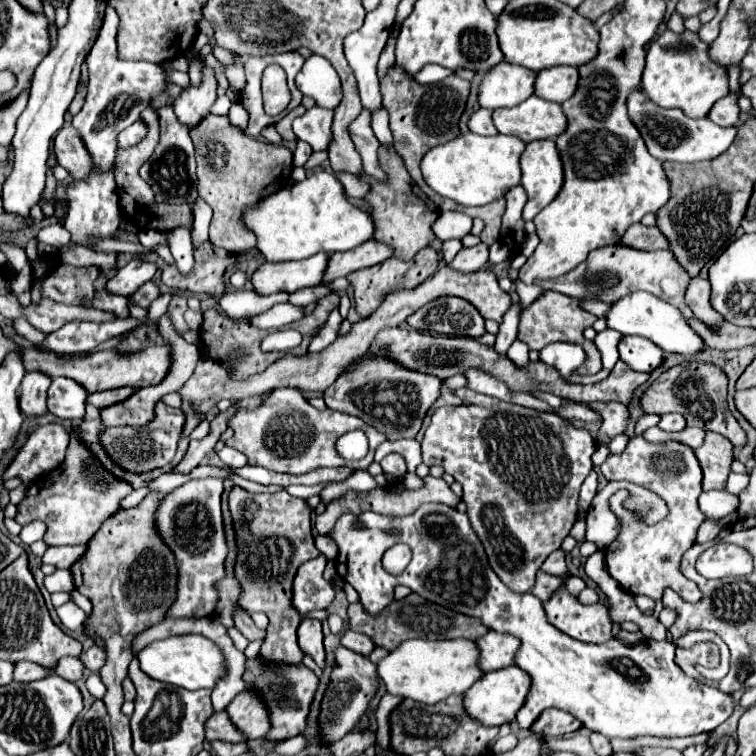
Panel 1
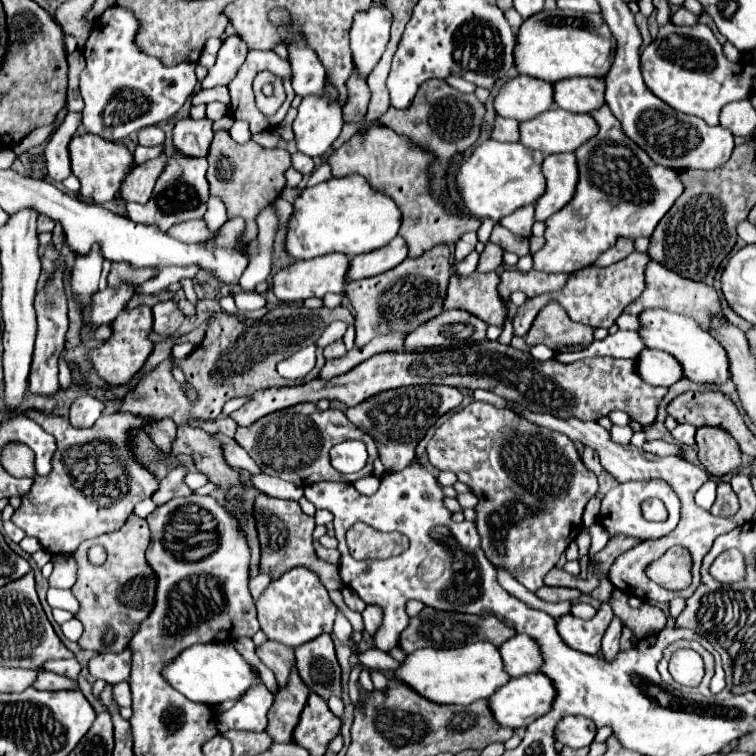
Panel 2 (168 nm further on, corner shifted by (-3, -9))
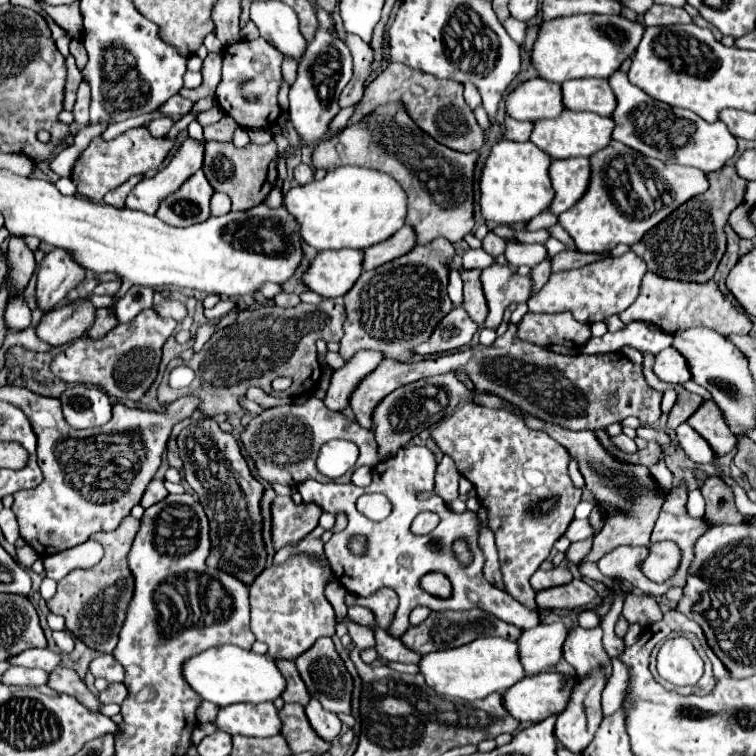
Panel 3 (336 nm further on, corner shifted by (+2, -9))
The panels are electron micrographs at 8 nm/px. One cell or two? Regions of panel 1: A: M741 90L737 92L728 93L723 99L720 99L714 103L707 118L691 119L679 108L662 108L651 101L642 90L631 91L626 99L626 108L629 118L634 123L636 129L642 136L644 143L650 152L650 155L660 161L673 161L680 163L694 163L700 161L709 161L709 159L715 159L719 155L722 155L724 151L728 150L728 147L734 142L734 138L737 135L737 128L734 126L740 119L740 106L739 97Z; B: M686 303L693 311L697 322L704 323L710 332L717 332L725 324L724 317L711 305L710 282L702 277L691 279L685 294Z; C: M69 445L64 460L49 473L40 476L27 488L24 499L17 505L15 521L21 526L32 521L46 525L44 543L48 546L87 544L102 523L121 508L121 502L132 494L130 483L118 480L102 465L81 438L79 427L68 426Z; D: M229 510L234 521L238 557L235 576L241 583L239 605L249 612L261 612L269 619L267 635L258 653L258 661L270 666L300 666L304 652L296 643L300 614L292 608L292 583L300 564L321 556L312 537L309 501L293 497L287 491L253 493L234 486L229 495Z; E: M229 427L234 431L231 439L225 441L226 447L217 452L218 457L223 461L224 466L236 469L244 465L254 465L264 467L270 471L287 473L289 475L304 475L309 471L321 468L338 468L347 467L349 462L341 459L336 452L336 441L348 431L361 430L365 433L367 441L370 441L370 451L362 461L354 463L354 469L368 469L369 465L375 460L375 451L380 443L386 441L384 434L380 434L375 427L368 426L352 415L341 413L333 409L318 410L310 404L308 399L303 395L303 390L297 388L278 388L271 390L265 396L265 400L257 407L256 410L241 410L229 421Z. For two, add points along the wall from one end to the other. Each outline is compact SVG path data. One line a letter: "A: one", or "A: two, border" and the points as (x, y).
A: two, border (707, 118), (722, 126), (733, 126)
B: one
C: one
D: one
E: two, border (226, 446), (239, 450), (245, 456), (248, 463)

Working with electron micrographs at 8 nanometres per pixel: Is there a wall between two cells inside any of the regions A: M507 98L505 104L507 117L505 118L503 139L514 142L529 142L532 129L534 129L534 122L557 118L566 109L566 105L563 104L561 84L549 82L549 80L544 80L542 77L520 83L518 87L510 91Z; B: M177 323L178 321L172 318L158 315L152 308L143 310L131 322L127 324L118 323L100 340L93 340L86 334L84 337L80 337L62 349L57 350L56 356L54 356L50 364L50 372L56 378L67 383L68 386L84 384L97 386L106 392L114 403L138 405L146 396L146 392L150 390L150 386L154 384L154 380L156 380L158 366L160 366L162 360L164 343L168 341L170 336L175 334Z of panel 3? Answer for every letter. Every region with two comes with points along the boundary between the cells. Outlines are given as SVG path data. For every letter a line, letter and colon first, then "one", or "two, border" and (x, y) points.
A: two, border (507, 116), (520, 120), (533, 123)
B: one

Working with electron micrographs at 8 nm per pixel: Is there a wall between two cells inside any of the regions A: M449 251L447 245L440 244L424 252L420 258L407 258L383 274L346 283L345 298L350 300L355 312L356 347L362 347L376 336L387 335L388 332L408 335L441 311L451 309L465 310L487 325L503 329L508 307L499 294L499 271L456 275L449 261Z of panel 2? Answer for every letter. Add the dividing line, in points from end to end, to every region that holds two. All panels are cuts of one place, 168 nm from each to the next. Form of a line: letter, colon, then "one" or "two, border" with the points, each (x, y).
A: two, border (453, 272), (449, 276), (445, 297), (442, 300), (442, 310)

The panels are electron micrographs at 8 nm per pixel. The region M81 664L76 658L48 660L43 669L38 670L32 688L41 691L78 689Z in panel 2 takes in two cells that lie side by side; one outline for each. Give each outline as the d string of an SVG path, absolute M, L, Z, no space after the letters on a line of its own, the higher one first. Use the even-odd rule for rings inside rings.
M76 658L48 660L43 666L46 671L53 671L62 676L67 676L70 680L78 681L81 673L81 664Z
M38 670L37 679L34 680L32 688L41 691L59 691L78 689L78 681L70 680L53 671Z

